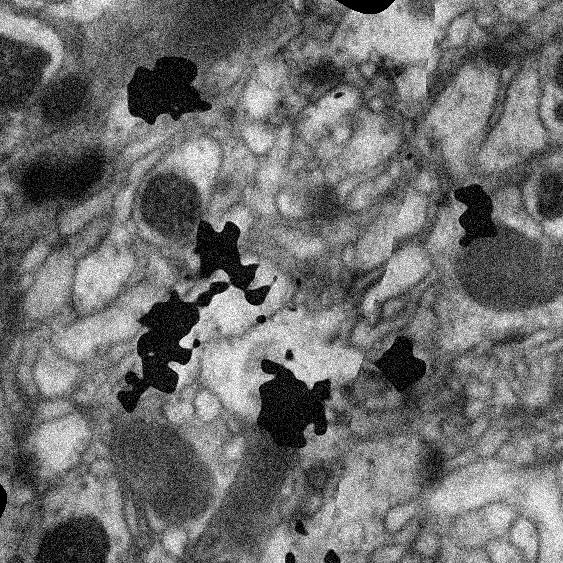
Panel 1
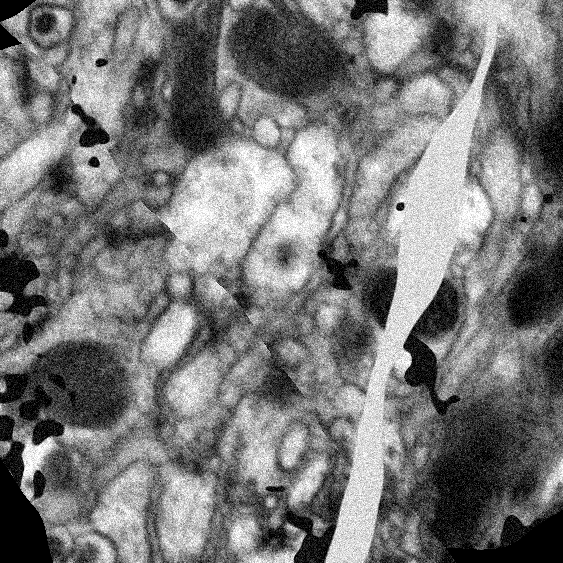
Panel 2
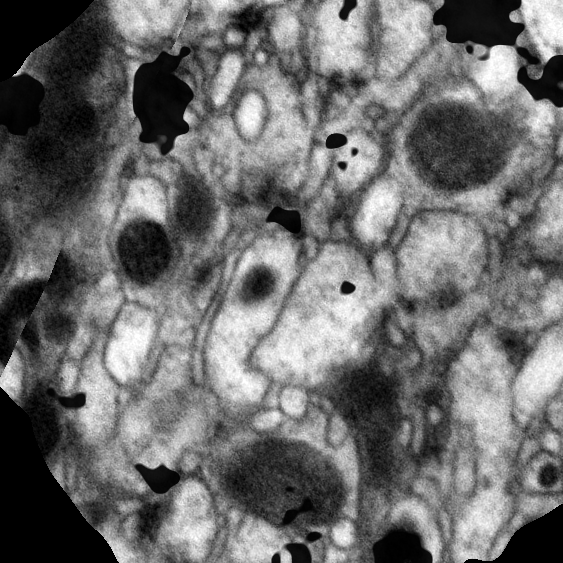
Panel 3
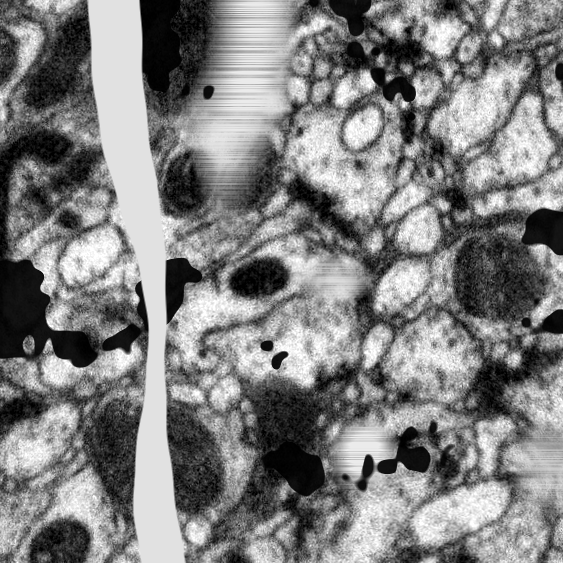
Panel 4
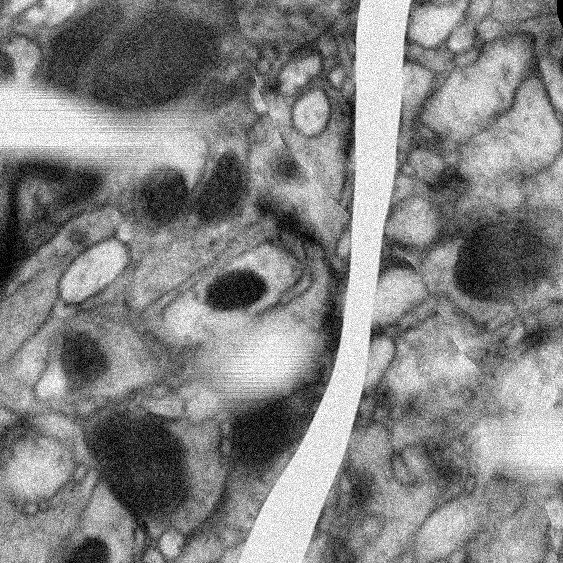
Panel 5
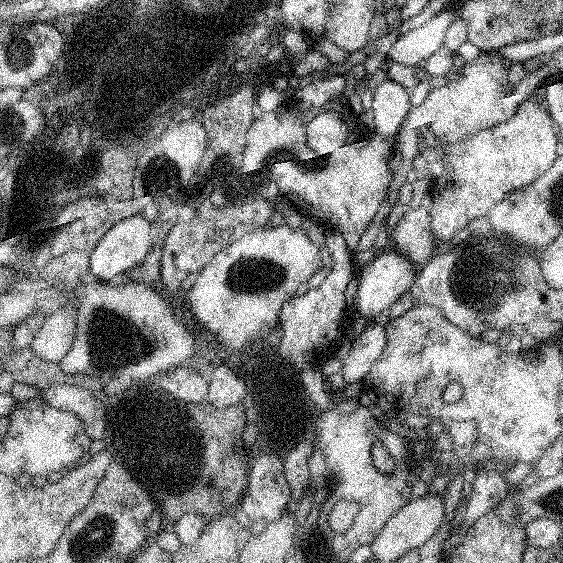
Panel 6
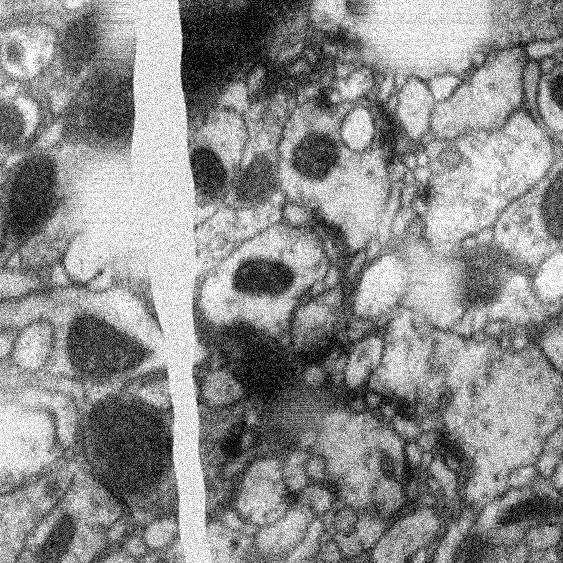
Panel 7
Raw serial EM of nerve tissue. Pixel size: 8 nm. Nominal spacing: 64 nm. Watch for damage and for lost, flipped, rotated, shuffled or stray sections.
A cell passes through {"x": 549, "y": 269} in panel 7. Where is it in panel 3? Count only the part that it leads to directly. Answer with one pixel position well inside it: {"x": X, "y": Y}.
{"x": 494, "y": 67}

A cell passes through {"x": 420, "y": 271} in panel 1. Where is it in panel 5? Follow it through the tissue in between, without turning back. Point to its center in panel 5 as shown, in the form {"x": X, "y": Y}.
{"x": 390, "y": 300}

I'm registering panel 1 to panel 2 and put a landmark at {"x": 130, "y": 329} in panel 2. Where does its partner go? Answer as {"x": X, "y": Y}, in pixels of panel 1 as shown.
{"x": 428, "y": 295}

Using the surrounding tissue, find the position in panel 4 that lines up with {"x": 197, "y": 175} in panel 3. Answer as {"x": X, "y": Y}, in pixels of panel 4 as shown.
{"x": 277, "y": 152}

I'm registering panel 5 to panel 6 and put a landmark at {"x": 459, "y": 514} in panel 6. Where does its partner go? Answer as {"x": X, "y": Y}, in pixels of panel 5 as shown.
{"x": 482, "y": 521}

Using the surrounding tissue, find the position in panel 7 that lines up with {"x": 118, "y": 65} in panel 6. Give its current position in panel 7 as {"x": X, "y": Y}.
{"x": 111, "y": 62}

